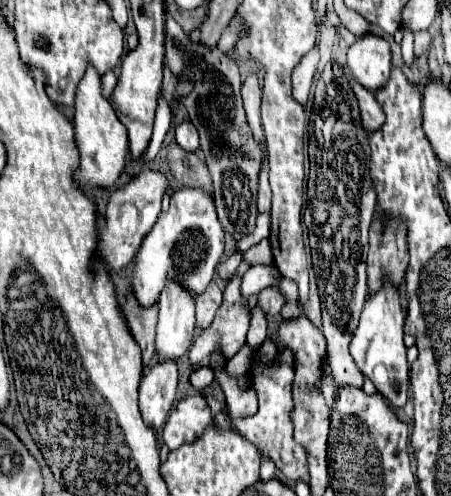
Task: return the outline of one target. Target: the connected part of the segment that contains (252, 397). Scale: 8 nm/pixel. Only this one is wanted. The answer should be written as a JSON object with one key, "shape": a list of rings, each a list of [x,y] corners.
{"shape":[[[228,386],[222,388],[226,398],[228,398],[228,406],[230,412],[236,416],[254,416],[258,410],[258,400],[254,392],[242,392],[238,390],[238,386]]]}

